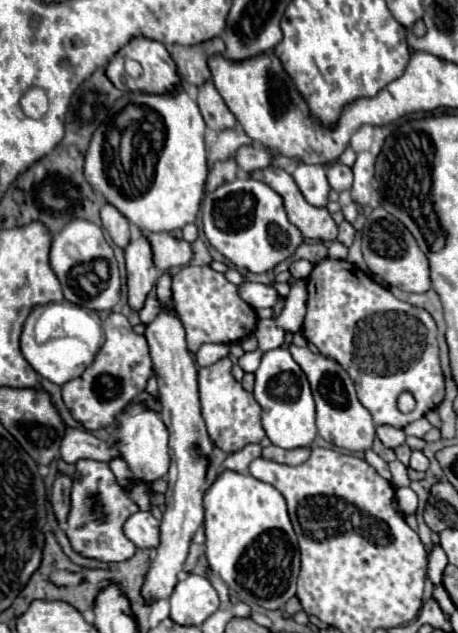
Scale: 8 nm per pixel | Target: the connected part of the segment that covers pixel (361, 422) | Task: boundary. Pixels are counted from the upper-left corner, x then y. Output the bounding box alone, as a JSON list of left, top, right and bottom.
[288,343,376,451]

